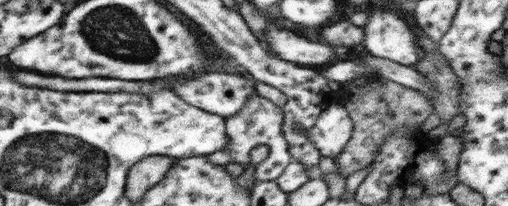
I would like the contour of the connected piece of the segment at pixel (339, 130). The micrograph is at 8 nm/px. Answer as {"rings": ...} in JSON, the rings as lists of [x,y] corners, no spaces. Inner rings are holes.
{"rings":[[[334,102],[323,110],[320,117],[321,122],[307,134],[316,148],[322,150],[322,156],[334,159],[351,138],[353,123],[345,107]]]}

